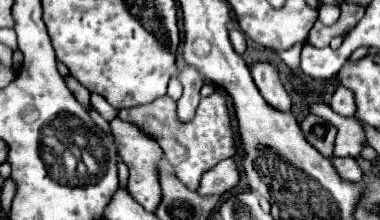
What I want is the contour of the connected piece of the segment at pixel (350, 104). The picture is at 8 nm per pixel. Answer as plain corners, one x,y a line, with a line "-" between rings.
338,87
330,99
330,109
342,117
352,117
356,111
352,91
346,87

